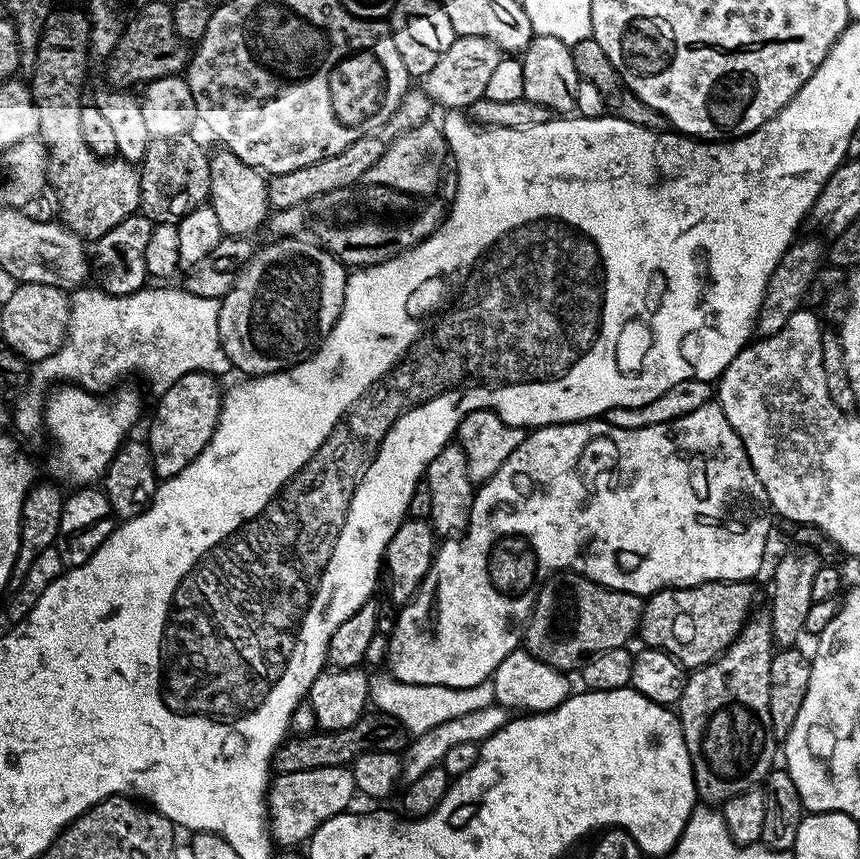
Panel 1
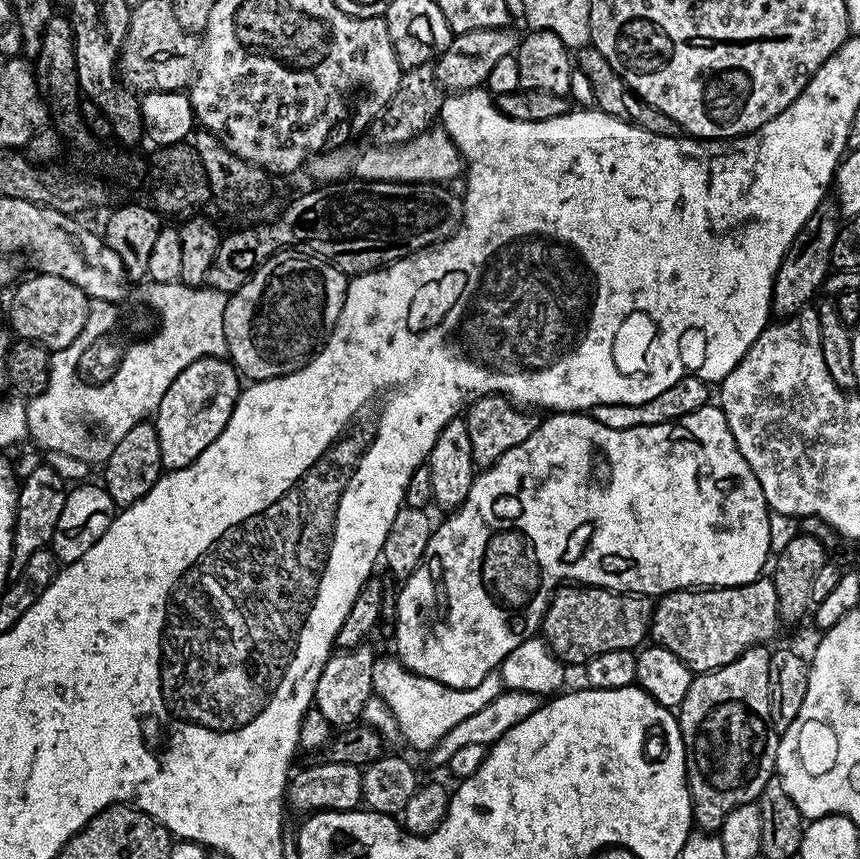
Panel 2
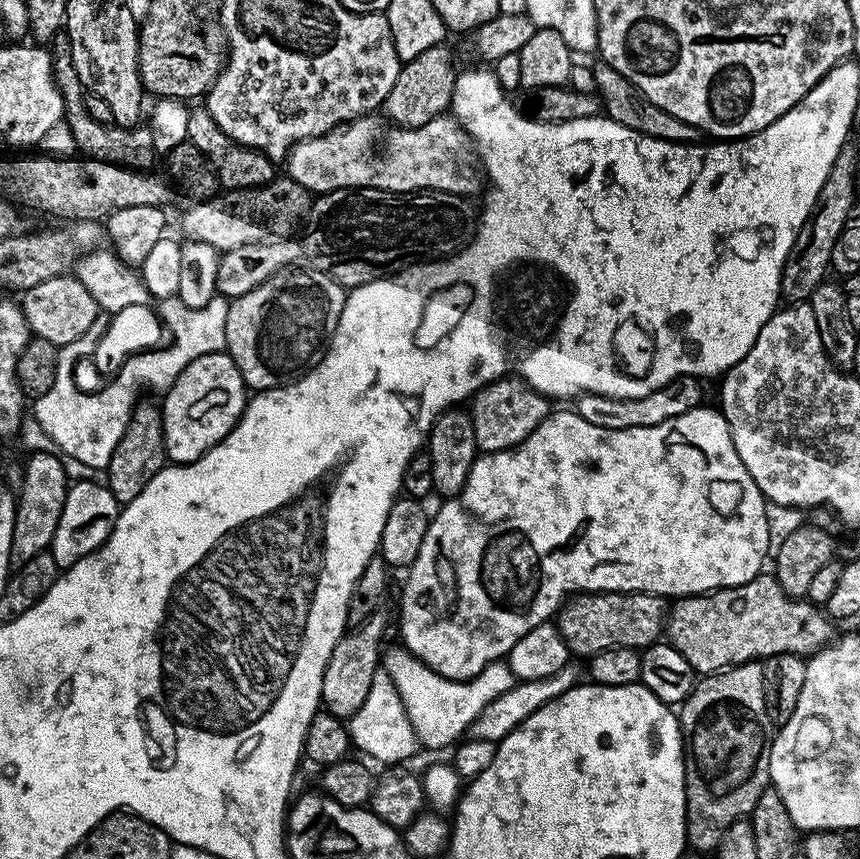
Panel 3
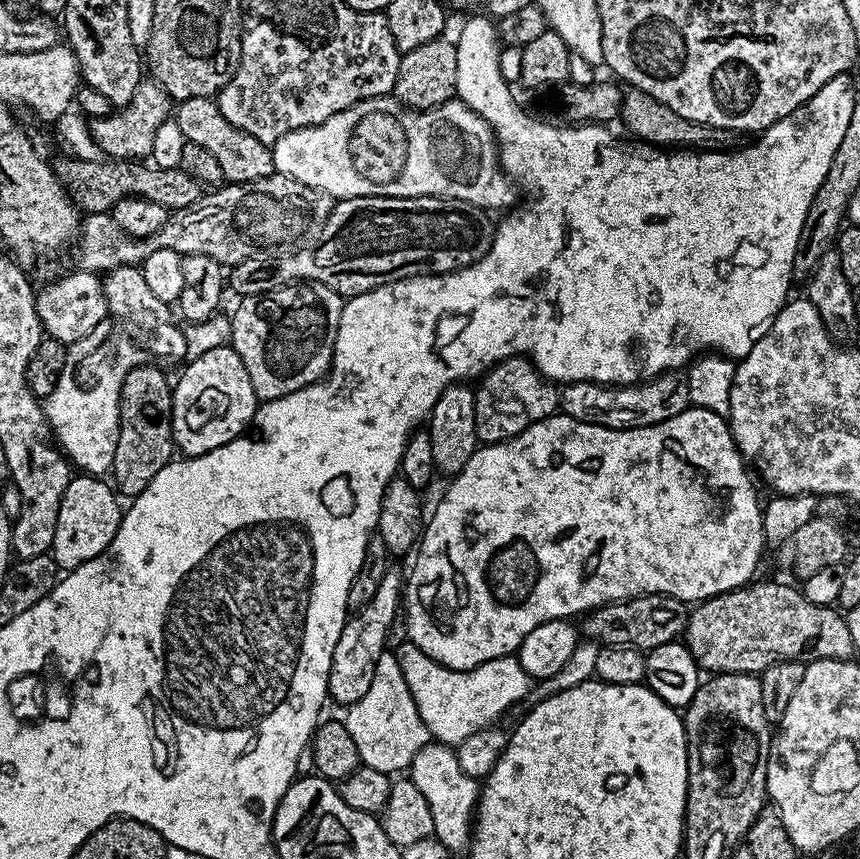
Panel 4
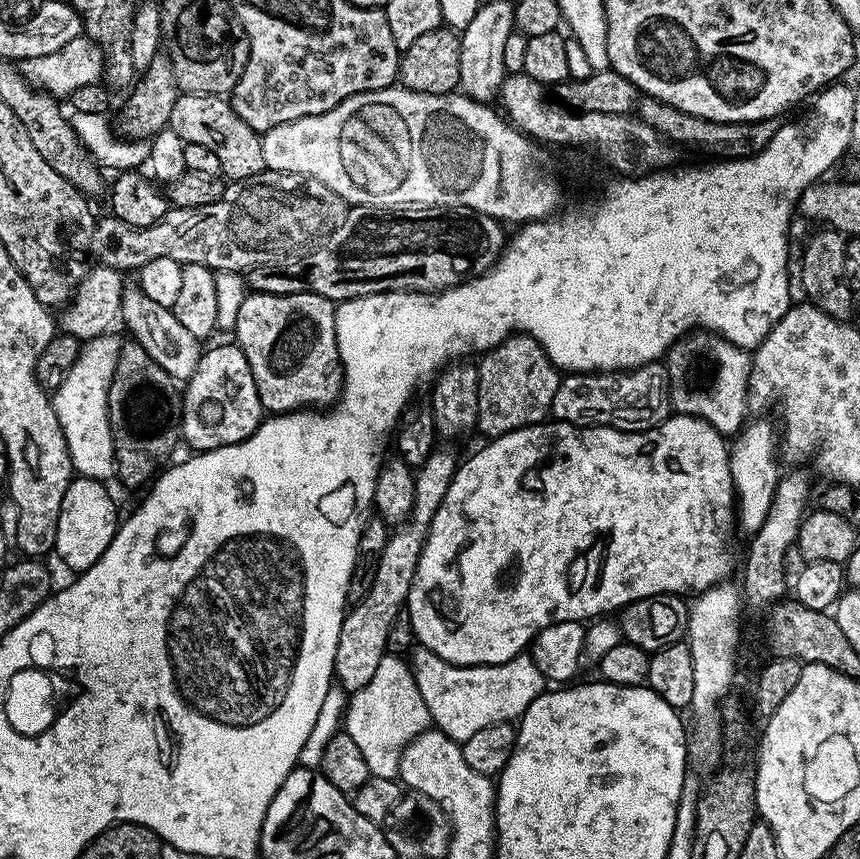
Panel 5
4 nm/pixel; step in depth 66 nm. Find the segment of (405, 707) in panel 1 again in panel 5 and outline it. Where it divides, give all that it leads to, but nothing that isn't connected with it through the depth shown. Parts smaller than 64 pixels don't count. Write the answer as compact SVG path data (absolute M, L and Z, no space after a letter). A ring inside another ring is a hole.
M419 646L413 648L412 658L410 657L411 670L414 681L418 684L419 693L426 702L431 723L457 742L470 739L472 735L478 734L478 730L486 730L486 726L519 721L520 717L524 715L524 711L530 706L530 702L534 702L534 698L538 698L546 691L544 675L540 673L538 666L534 666L531 655L528 654L515 656L501 664L469 664L465 666L446 662L428 648Z

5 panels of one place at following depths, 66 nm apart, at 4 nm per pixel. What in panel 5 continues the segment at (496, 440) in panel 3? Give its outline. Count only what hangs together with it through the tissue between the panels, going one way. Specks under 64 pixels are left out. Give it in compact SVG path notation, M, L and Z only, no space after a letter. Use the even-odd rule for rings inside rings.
M523 334L507 336L497 348L479 357L478 371L476 428L484 438L510 434L531 424L543 424L549 419L562 372L550 362L537 340Z

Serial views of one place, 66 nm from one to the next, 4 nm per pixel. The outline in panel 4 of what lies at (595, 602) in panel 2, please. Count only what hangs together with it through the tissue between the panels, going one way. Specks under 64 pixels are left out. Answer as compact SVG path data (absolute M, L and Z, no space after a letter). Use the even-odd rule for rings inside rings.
M634 596L630 600L615 600L613 604L603 604L601 608L593 608L583 620L582 632L589 640L595 640L601 645L629 644L631 648L647 650L677 639L688 622L688 612L685 601L676 600L673 596Z

